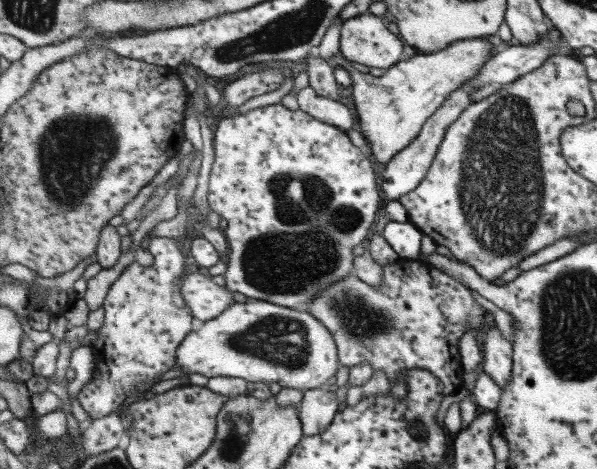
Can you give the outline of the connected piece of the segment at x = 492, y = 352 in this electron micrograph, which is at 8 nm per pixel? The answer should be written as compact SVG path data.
M495 322L492 328L486 327L481 340L483 340L483 370L503 389L513 380L513 343L503 336L503 330L499 330Z

